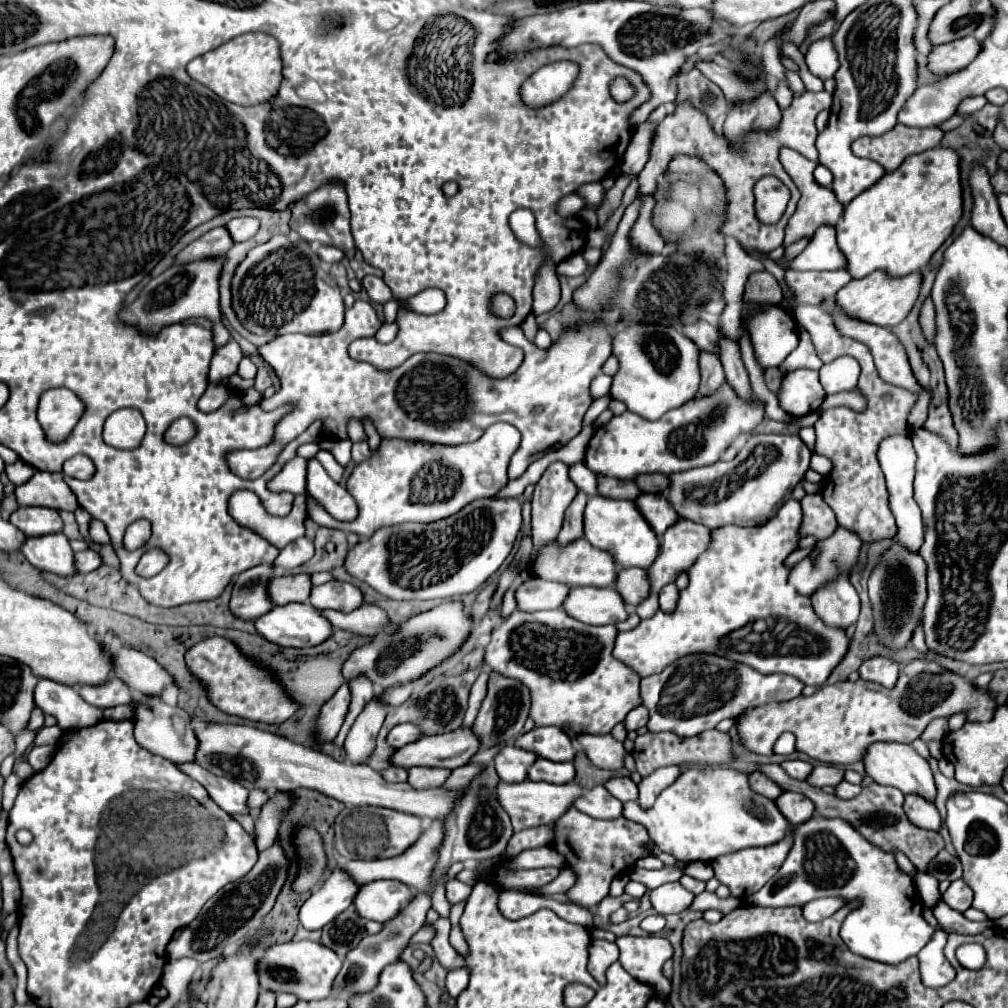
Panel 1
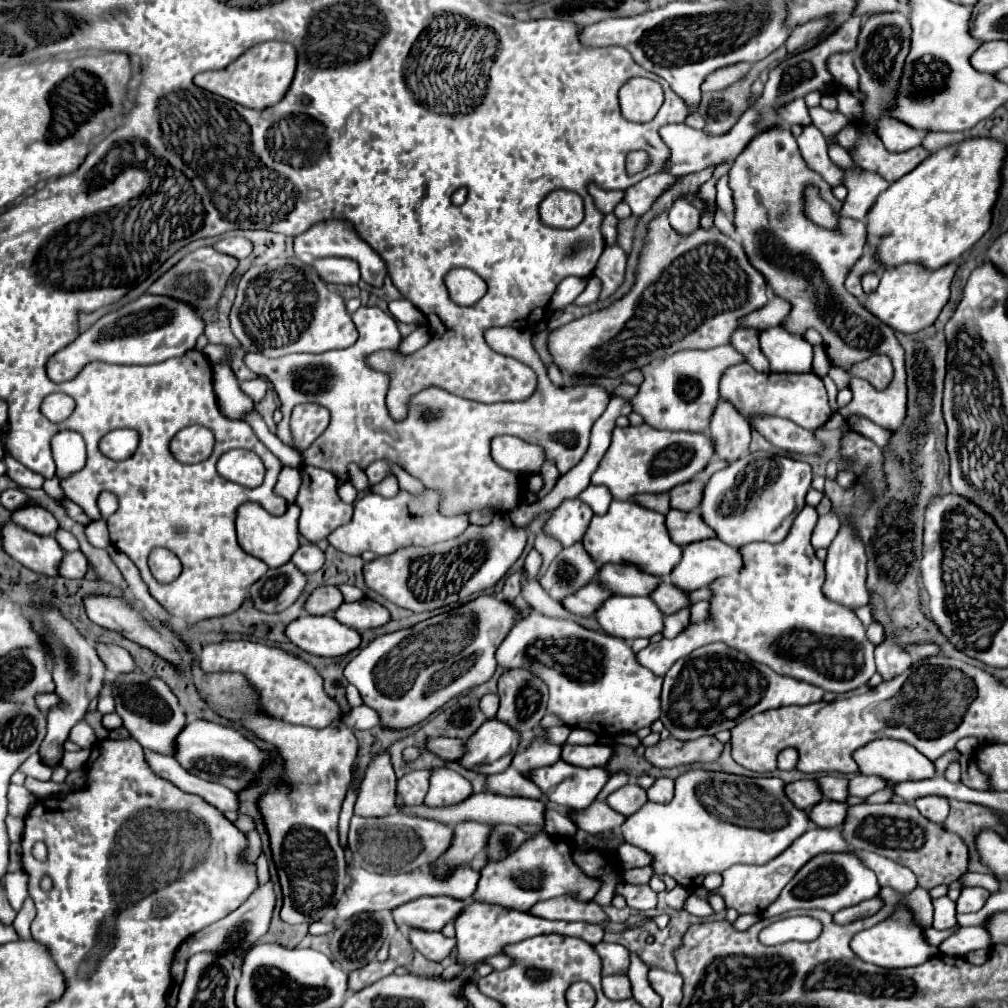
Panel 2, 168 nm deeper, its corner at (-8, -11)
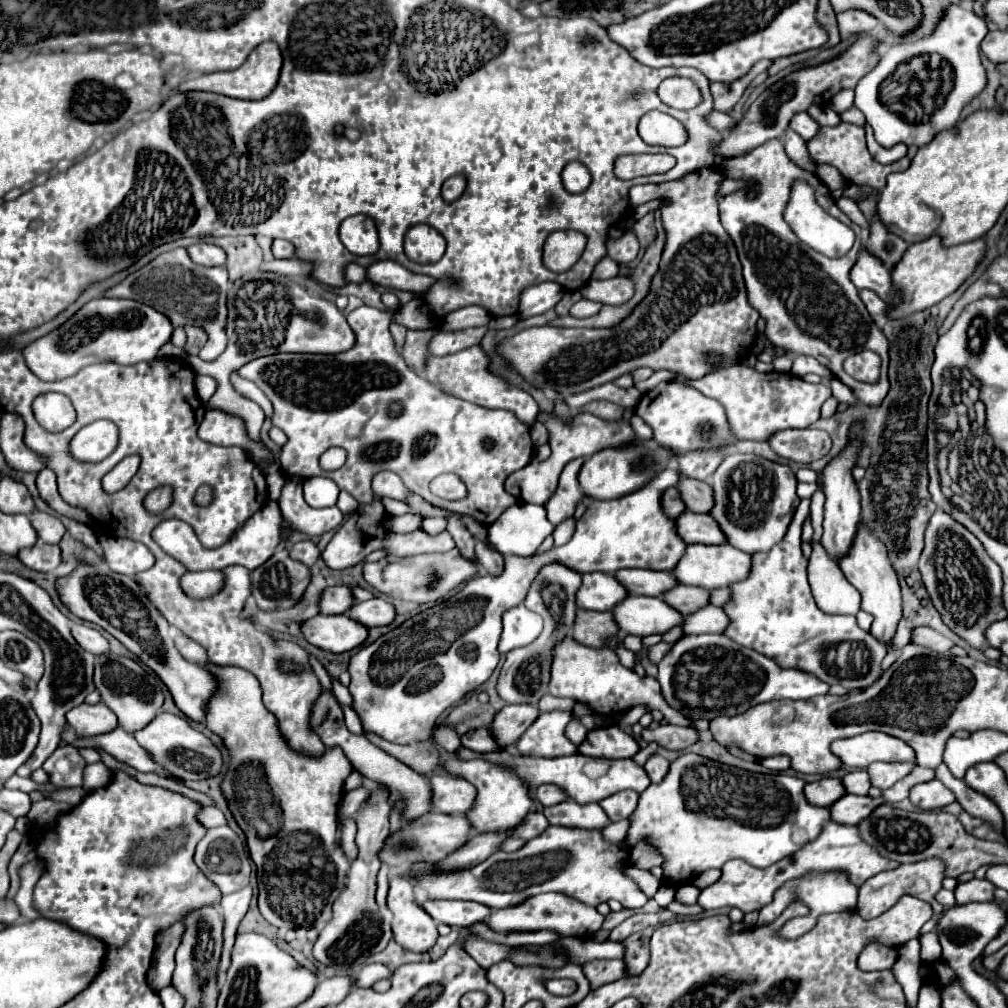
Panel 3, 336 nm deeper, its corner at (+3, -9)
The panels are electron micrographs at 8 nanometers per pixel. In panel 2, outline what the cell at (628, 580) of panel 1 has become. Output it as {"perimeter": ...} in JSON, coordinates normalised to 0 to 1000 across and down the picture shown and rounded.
{"perimeter":[[[657,573],[655,579],[649,583],[649,587],[645,589],[645,593],[651,597],[651,601],[655,603],[655,607],[659,611],[683,601],[683,589],[673,585],[671,581],[667,581],[667,577],[663,573]]]}

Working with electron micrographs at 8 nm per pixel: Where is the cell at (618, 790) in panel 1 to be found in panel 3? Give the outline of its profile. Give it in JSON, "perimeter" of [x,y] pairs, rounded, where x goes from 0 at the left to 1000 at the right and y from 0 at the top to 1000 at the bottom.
{"perimeter":[[[618,784],[618,786],[612,786],[612,788],[596,794],[594,798],[600,804],[600,808],[604,810],[604,813],[612,815],[612,813],[624,812],[624,808],[628,808],[628,804],[632,802],[632,792],[634,792],[632,786]]]}

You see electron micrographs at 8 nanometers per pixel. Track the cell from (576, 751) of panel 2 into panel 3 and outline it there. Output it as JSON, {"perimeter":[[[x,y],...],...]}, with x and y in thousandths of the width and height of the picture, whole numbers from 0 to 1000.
{"perimeter":[[[606,718],[586,724],[574,746],[586,752],[626,752],[634,746],[634,736],[612,718]]]}

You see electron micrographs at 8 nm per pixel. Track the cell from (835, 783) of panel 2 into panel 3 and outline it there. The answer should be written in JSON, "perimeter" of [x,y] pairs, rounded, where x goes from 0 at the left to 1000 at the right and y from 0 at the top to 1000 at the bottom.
{"perimeter":[[[858,764],[842,766],[842,768],[836,772],[836,778],[838,778],[838,782],[840,782],[844,788],[860,788],[862,782],[864,782],[862,768],[860,768]]]}

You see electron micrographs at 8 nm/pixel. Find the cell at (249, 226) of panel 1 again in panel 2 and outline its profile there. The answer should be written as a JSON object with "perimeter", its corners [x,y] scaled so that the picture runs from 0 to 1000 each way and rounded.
{"perimeter":[[[222,236],[222,238],[214,240],[212,246],[216,250],[228,252],[228,254],[240,258],[240,256],[244,256],[250,250],[250,240],[248,238],[242,238],[242,236]]]}

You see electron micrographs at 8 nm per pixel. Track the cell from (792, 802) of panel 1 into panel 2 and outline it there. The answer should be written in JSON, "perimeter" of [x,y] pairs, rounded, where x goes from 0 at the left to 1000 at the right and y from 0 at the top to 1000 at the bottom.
{"perimeter":[[[813,794],[810,802],[802,804],[802,812],[812,819],[812,821],[827,821],[837,815],[841,798],[837,796],[825,796],[825,794]]]}

